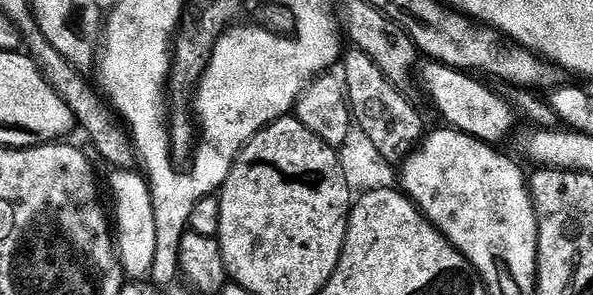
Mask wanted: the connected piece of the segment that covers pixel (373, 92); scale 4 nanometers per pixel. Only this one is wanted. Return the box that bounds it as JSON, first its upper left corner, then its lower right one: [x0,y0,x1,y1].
[342,49,425,166]

